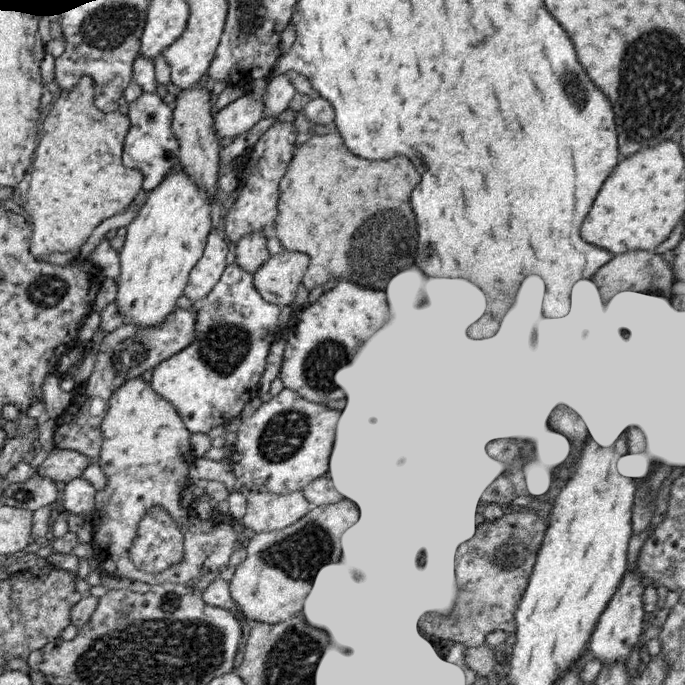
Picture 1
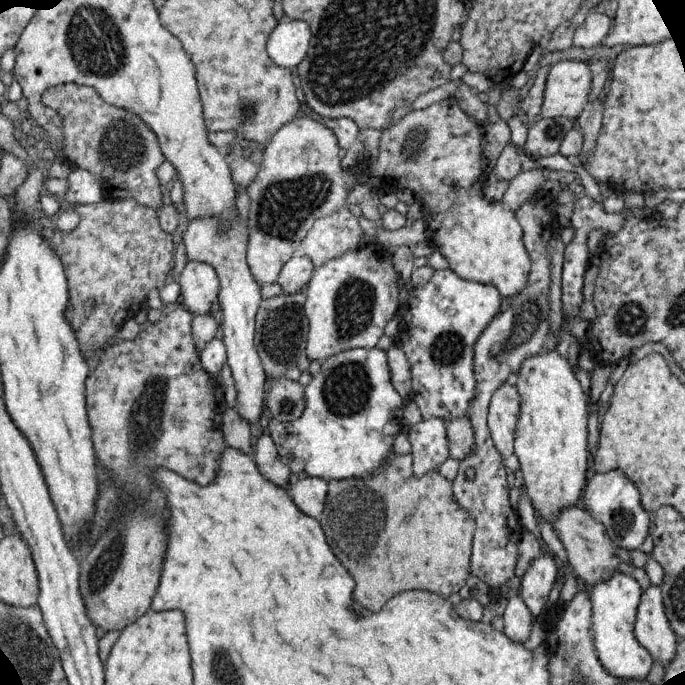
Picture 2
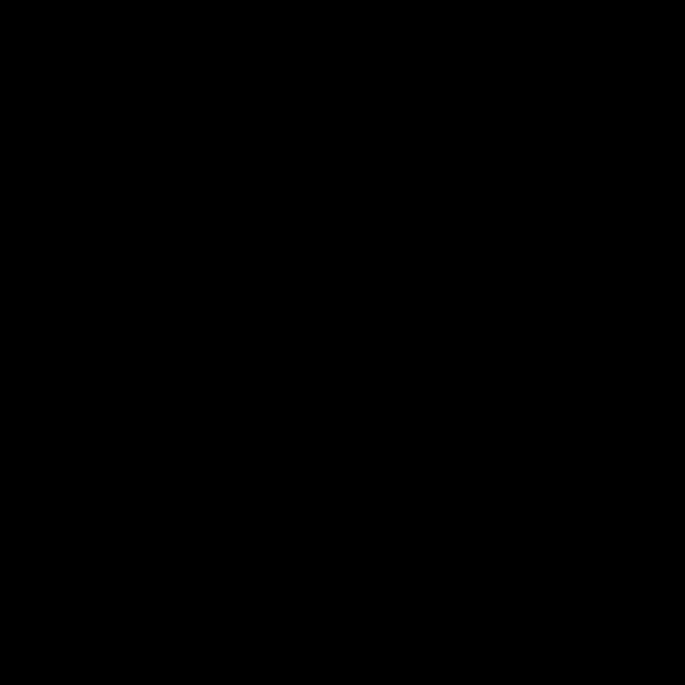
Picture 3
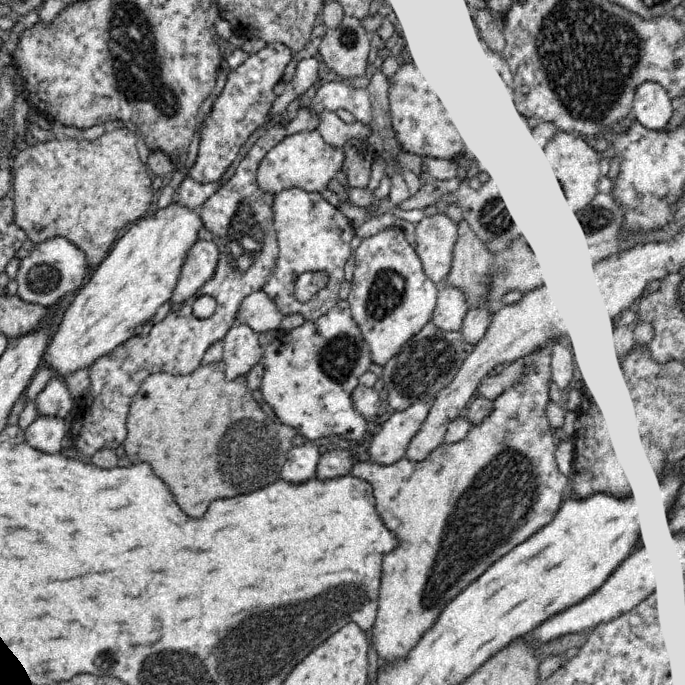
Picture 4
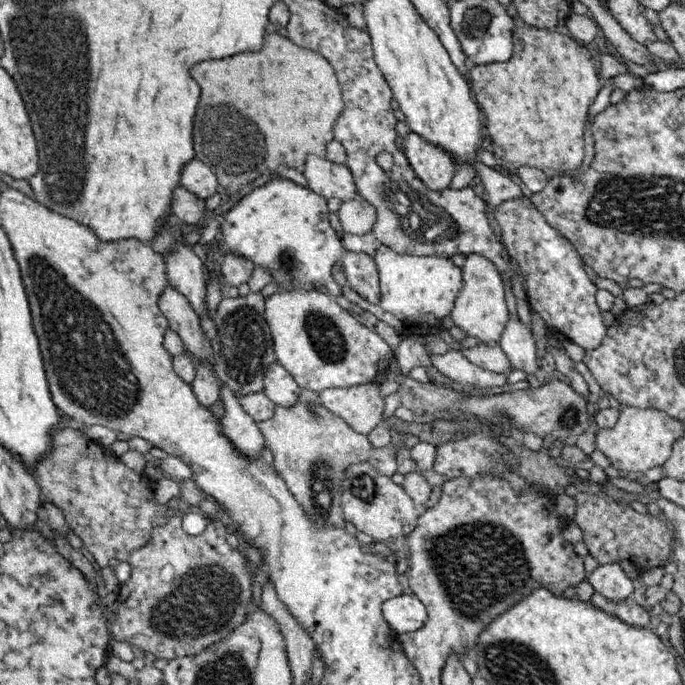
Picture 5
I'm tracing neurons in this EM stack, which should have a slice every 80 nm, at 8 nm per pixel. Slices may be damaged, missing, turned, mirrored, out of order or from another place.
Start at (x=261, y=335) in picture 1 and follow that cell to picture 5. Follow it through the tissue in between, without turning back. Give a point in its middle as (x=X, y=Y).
(x=416, y=292)

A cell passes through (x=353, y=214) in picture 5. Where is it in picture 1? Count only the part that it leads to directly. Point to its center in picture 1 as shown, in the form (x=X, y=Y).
(x=250, y=253)

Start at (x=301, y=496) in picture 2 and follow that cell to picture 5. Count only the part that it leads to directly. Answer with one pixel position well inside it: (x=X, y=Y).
(x=199, y=180)

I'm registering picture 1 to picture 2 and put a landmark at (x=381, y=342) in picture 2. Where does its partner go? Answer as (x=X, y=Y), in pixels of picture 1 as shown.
(x=279, y=387)

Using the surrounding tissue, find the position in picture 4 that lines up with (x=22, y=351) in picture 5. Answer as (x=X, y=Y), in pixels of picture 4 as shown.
(x=519, y=570)

